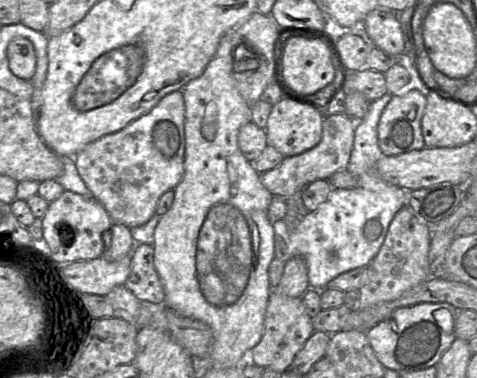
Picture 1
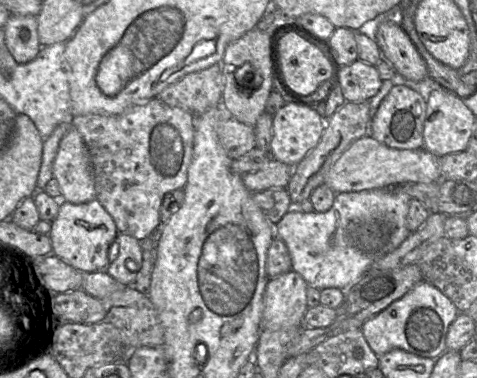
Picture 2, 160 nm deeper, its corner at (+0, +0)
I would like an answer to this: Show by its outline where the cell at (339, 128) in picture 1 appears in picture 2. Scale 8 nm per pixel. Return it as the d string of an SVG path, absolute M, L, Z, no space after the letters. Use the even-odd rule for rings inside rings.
M271 158L261 169L243 174L242 181L252 193L268 189L287 188L293 169L294 167Z

